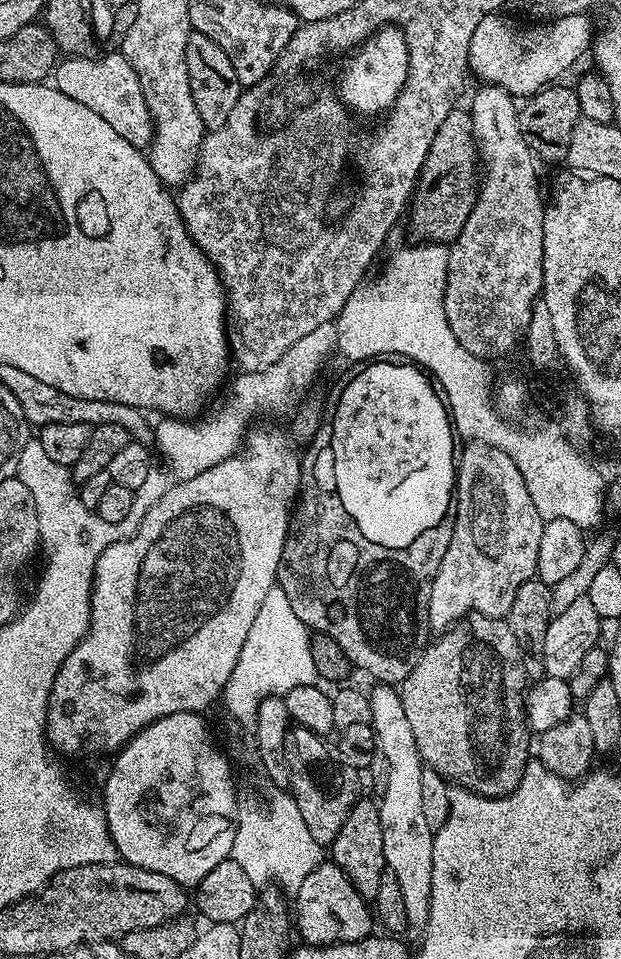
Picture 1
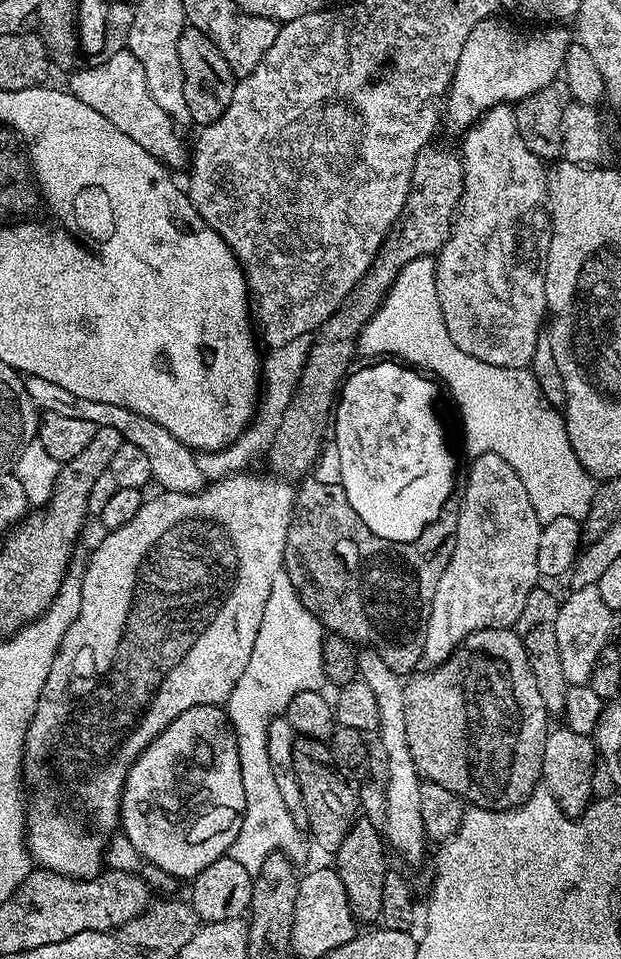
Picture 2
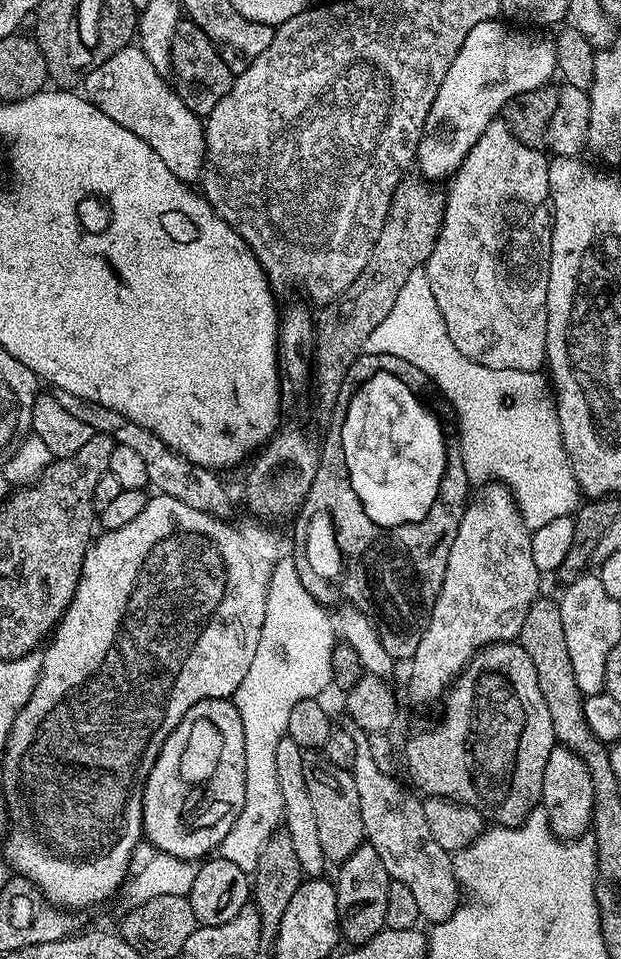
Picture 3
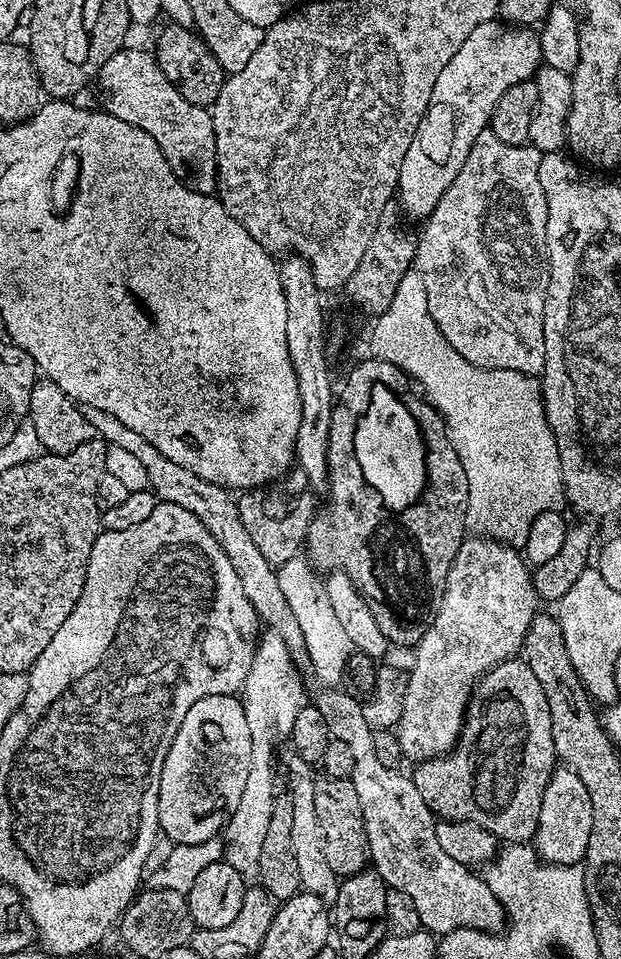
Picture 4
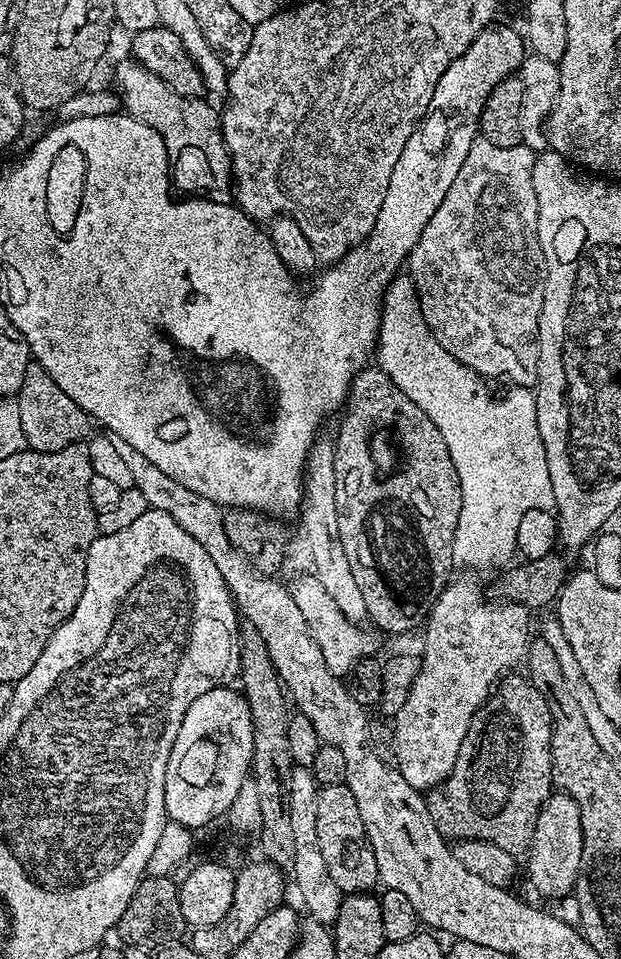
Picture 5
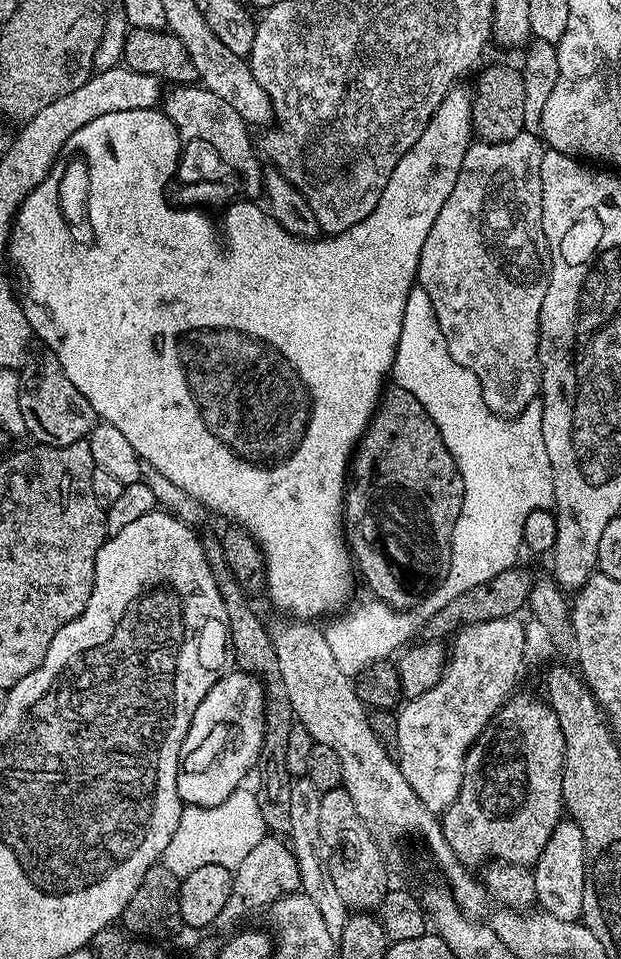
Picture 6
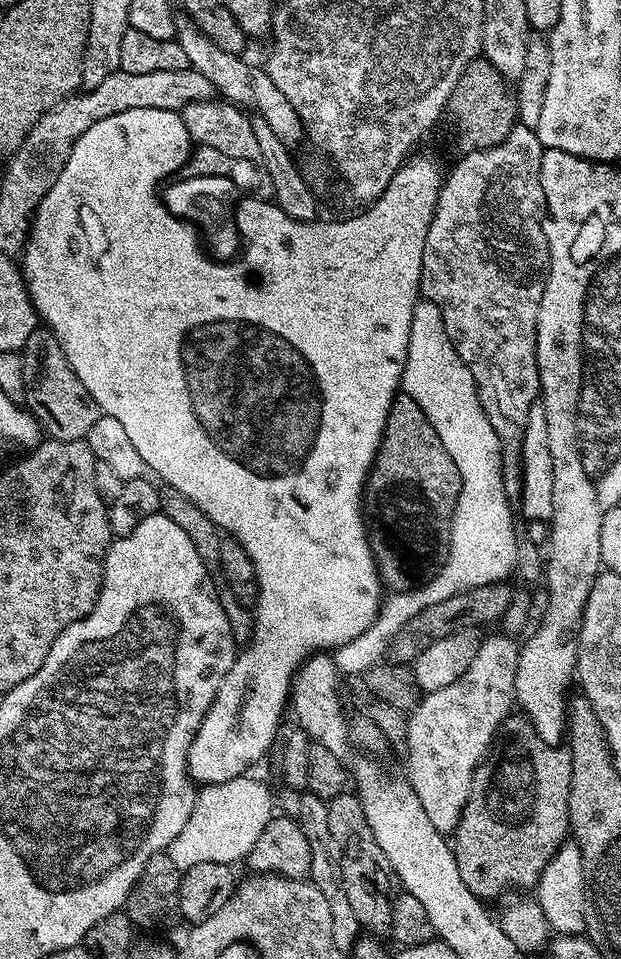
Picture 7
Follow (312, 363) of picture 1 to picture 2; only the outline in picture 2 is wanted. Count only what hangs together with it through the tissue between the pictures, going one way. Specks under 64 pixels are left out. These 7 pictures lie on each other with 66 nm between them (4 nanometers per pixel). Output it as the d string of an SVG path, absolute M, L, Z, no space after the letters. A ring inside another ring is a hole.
M311 335L294 338L294 342L286 342L286 346L271 349L262 364L262 395L258 401L256 415L251 424L232 444L219 448L216 452L202 452L196 456L198 469L202 470L208 482L223 480L225 476L244 474L256 459L267 453L270 442L274 442L274 434L278 434L278 426L282 423L282 414L286 414L286 406L290 406L290 398L294 398L294 390L302 378L302 370L306 366L306 358L310 354L313 337Z

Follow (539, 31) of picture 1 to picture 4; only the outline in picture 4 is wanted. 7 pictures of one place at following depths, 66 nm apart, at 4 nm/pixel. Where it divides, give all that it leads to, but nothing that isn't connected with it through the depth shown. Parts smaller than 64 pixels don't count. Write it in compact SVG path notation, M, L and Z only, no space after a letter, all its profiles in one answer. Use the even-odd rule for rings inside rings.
M499 19L474 26L466 42L462 42L454 58L450 58L442 74L438 74L426 114L410 142L410 150L406 150L406 158L402 160L396 190L399 211L405 217L408 215L420 222L432 213L442 194L450 190L450 182L458 178L458 170L462 170L466 158L470 158L474 138L491 125L498 98L502 98L510 86L533 79L541 66L540 37L531 27Z

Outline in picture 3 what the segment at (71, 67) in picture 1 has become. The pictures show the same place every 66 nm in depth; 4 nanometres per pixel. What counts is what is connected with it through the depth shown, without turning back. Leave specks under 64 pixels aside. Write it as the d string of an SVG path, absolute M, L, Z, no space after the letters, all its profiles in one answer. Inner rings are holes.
M129 46L118 50L112 57L106 58L100 65L89 72L82 81L83 95L106 118L114 118L120 126L126 126L134 134L145 140L152 149L170 166L170 174L189 186L201 183L204 174L204 165L208 155L206 138L204 137L205 121L197 113L191 112L186 102L180 97L171 83L164 81L165 77L157 72L154 62L146 58L146 54L138 46Z

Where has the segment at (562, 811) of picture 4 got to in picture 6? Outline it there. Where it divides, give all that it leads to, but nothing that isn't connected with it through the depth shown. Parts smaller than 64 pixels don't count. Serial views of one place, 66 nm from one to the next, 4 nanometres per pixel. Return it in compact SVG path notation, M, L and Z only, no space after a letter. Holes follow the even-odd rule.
M571 818L561 819L532 868L536 903L554 918L579 921L584 915L584 839Z

